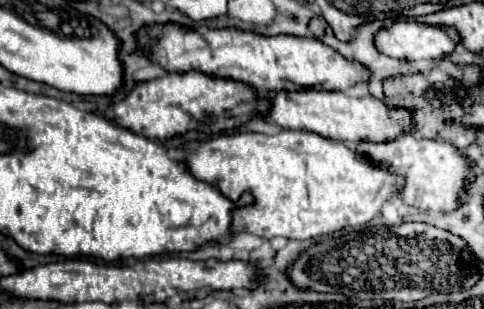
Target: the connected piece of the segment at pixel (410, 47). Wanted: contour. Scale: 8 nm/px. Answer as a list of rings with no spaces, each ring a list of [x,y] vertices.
[[[399,21],[391,29],[375,35],[381,53],[407,61],[439,59],[453,53],[461,45],[461,35],[453,27],[435,27],[419,21]]]

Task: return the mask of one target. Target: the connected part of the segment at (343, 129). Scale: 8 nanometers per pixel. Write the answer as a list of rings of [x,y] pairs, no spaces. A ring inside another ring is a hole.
[[[315,89],[277,93],[277,97],[271,99],[271,113],[267,115],[267,121],[287,129],[313,131],[323,137],[343,141],[347,145],[357,145],[363,141],[385,143],[401,137],[403,133],[413,131],[413,113],[405,111],[405,107],[389,107],[385,101],[373,95],[349,97],[341,91],[315,91]]]

